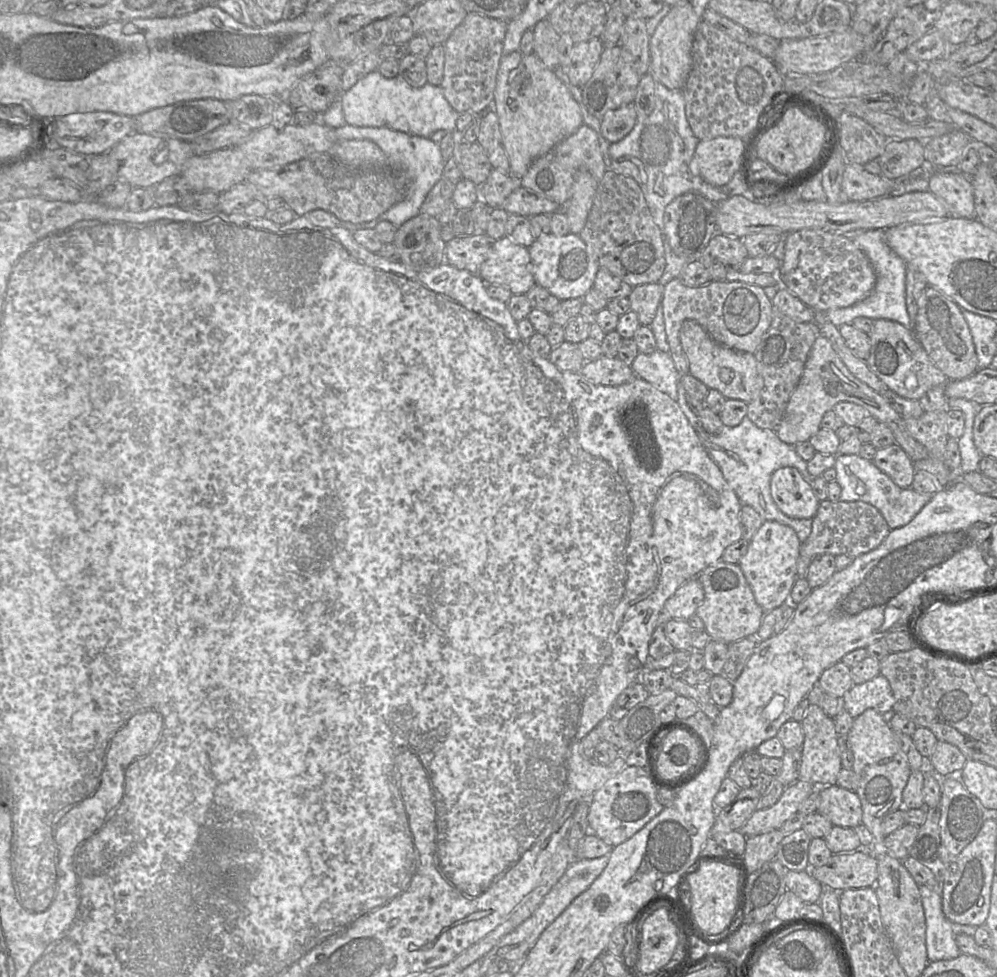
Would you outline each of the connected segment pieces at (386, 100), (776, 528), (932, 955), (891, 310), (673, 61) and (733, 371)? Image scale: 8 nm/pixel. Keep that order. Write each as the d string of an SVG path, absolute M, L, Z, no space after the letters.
M377 69L367 74L339 96L346 124L358 127L387 127L409 135L430 138L438 130L456 131L457 113L446 100L442 88L426 83L420 88L408 85L402 78L386 78Z
M764 521L749 542L747 552L739 566L754 594L755 600L765 613L789 601L790 592L797 578L797 562L801 541L789 526L776 521Z
M938 881L935 886L921 885L919 889L926 921L926 950L928 961L951 960L960 956L962 953L955 942L955 937L961 933L973 936L977 927L954 923L945 916L942 908L943 886Z
M869 229L855 234L842 234L851 235L858 248L867 256L874 269L876 283L865 299L850 307L826 311L828 320L834 326L840 327L843 324L850 324L857 317L866 317L872 320L896 321L906 328L911 328L911 319L907 311L905 296L906 264L885 242L885 233L885 229Z
M696 2L672 6L649 38L650 71L654 80L662 83L668 89L682 90L692 68L691 49L694 32L702 20L699 8L700 4Z
M694 320L682 323L679 337L688 360L688 373L705 384L708 389L719 391L726 399L742 400L747 404L759 395L763 379L752 353L739 352L715 342Z

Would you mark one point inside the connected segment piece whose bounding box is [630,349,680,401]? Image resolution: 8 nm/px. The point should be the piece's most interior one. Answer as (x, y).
(658, 368)

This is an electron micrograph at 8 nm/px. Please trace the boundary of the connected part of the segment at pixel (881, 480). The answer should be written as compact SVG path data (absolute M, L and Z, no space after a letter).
M837 454L833 468L836 471L835 481L841 487L840 500L863 501L873 505L881 512L891 530L907 525L934 495L919 493L911 487L899 487L872 461L859 455Z

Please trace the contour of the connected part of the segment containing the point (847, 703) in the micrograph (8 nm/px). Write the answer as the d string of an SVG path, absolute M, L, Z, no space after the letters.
M879 674L873 679L854 684L841 698L842 707L856 718L867 709L884 714L893 709L895 698L889 681Z

